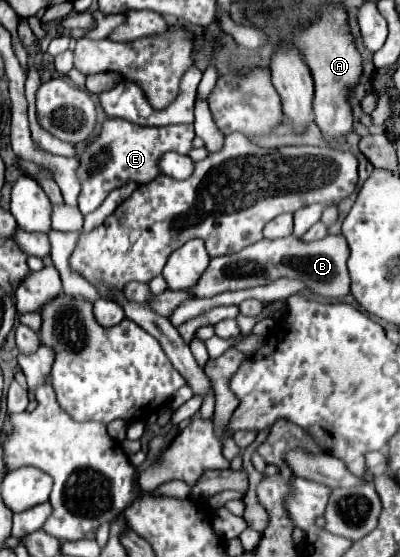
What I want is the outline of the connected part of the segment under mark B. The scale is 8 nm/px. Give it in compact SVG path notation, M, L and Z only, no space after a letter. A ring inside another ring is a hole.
M329 234L315 242L305 242L295 236L287 236L279 240L263 238L257 244L243 248L239 254L213 258L205 274L191 288L191 294L207 298L227 290L265 286L275 282L277 278L291 278L291 280L301 280L307 286L307 290L311 290L317 296L343 298L349 294L349 286L351 286L351 278L347 272L347 258L349 258L349 246L343 236Z

